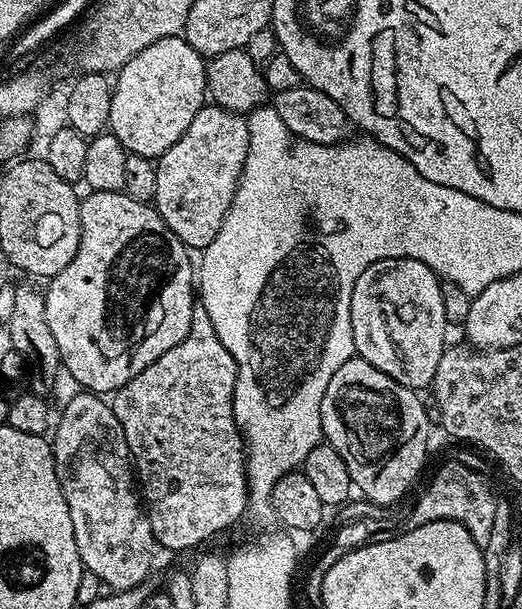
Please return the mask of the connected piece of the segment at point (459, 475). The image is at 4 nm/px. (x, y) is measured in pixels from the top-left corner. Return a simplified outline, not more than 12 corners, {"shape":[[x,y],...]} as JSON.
{"shape":[[445,464],[405,520],[459,522],[484,545],[495,526],[489,484]]}

